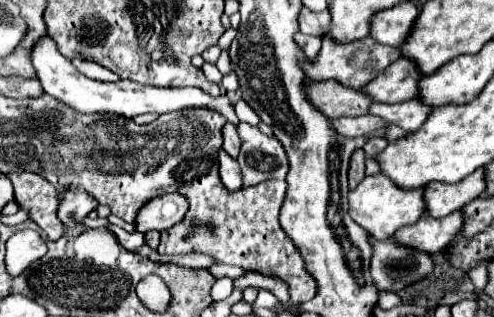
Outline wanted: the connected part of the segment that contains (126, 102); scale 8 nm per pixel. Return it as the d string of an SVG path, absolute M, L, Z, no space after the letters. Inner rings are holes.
M43 37L37 41L37 45L33 47L31 53L33 59L33 67L37 71L37 77L45 89L47 95L55 97L57 101L65 103L67 107L71 107L73 111L79 113L113 113L113 115L121 115L121 117L135 117L141 113L171 113L177 109L187 109L187 107L209 107L209 109L217 109L221 115L225 115L225 119L233 125L239 123L233 105L223 103L221 97L209 97L207 93L203 93L197 87L177 87L177 89L165 89L165 87L149 87L149 85L141 85L135 81L115 81L115 83L103 83L103 81L95 81L89 77L83 77L69 59L65 59L59 51L57 45L51 37Z

